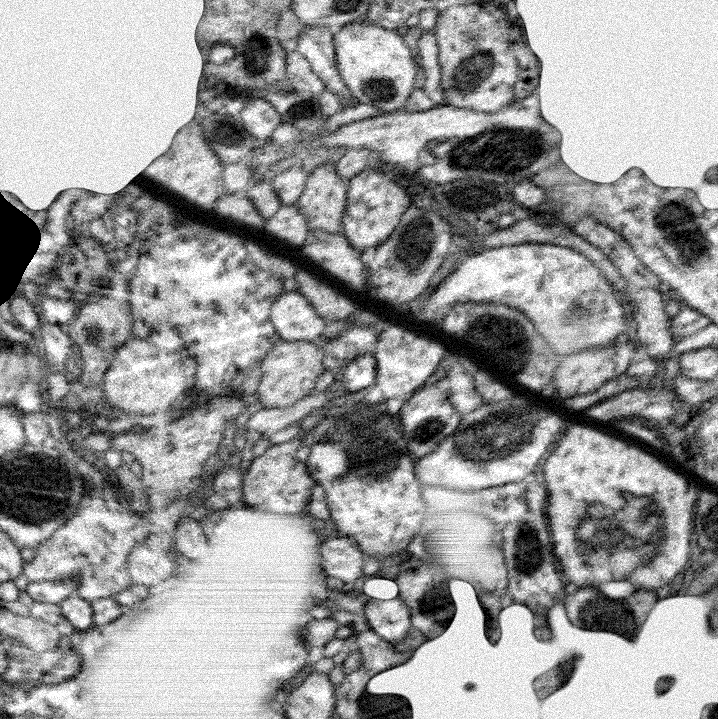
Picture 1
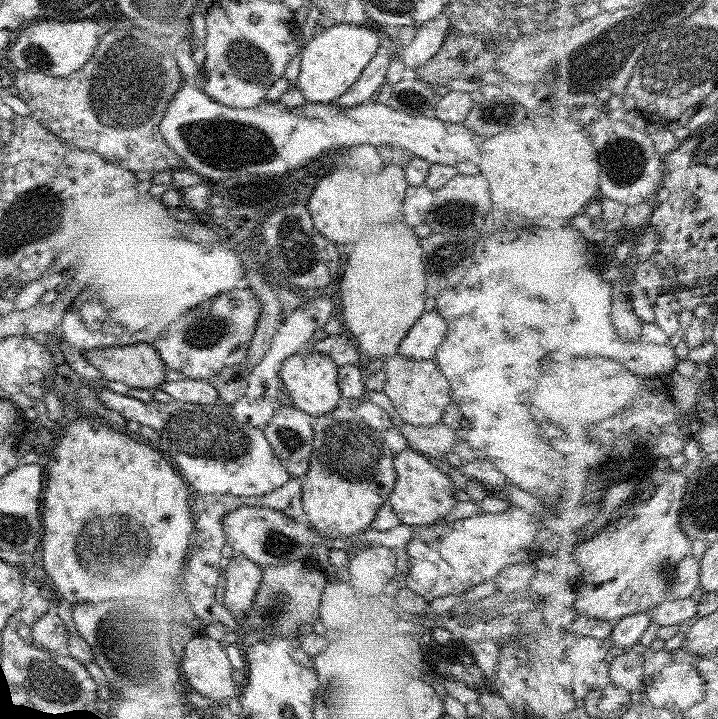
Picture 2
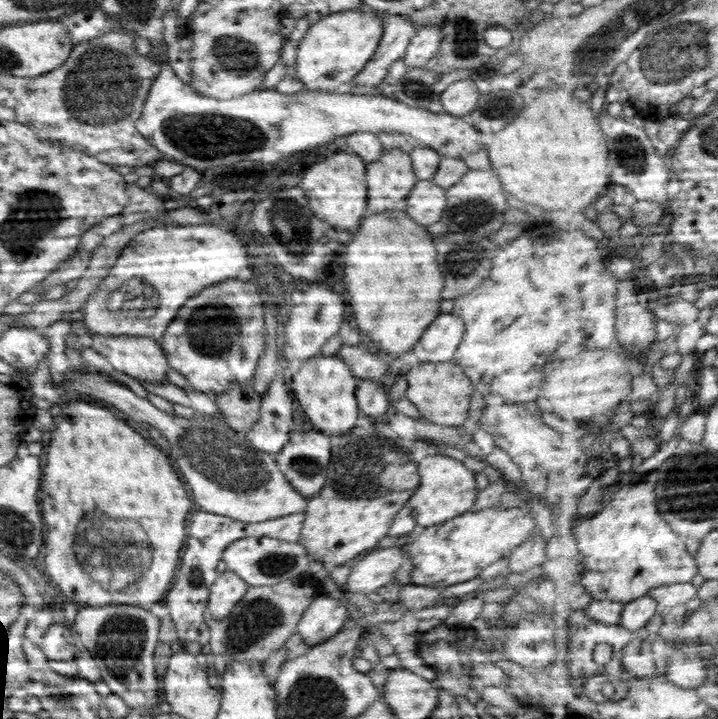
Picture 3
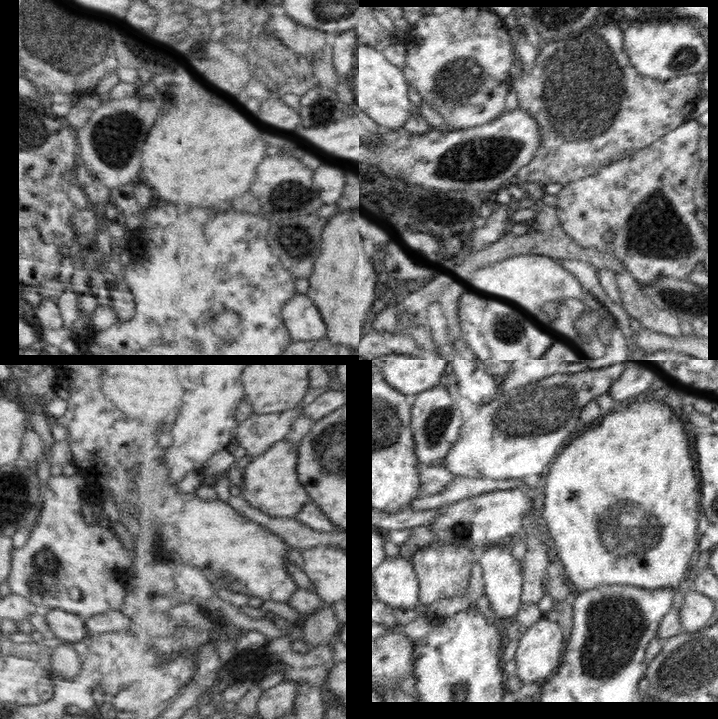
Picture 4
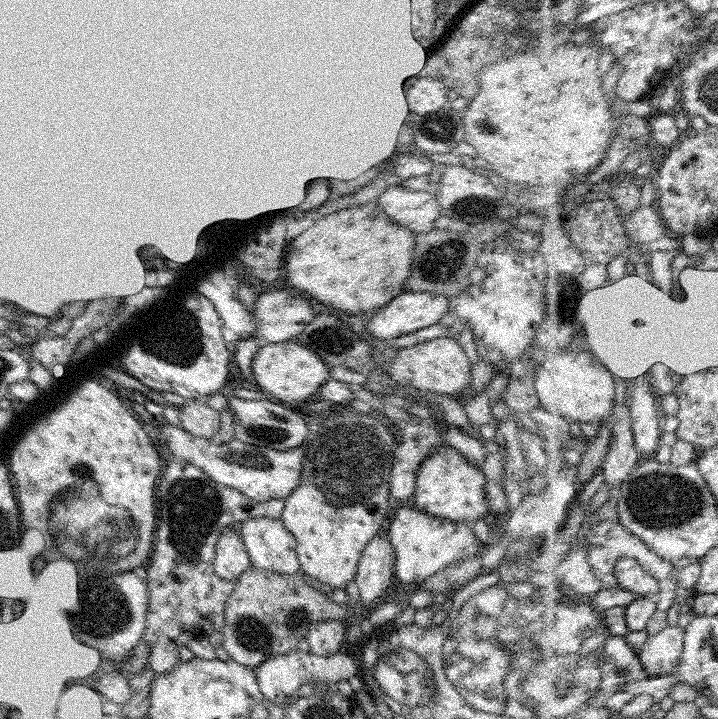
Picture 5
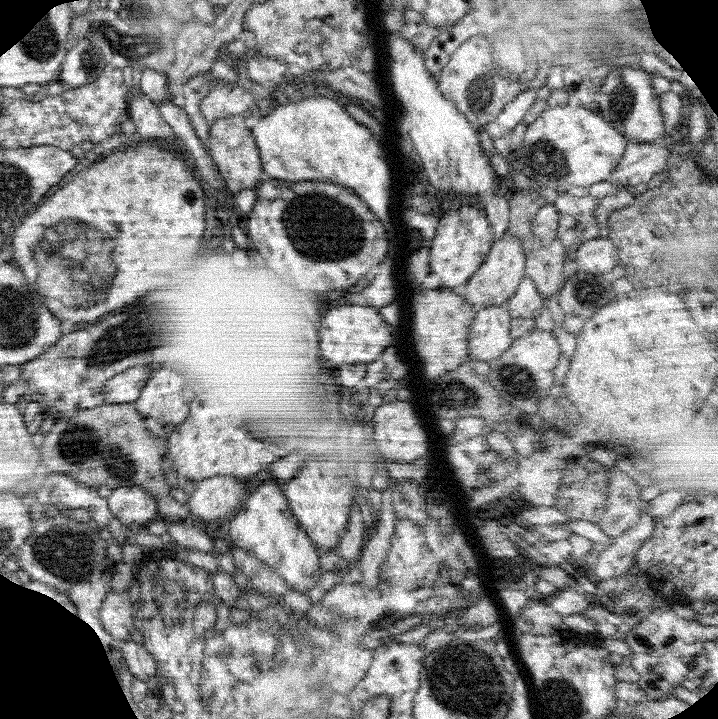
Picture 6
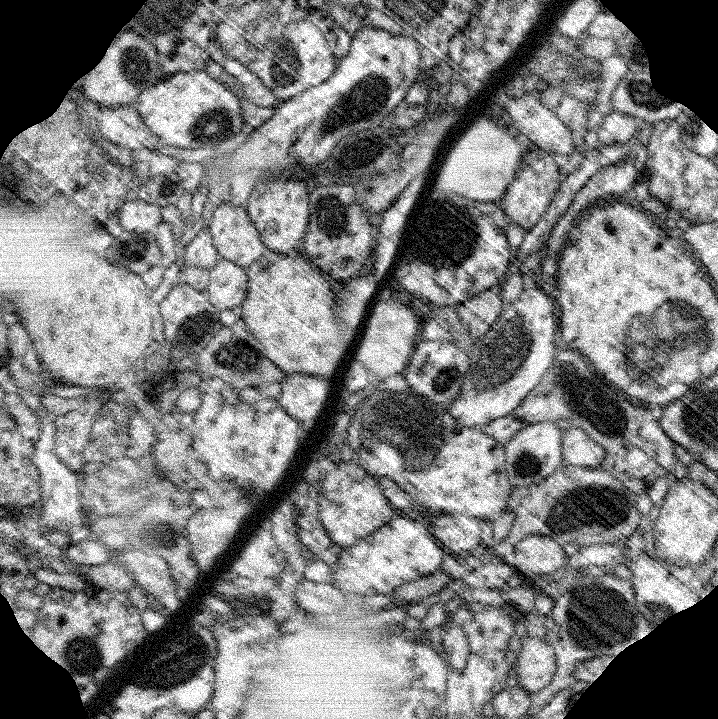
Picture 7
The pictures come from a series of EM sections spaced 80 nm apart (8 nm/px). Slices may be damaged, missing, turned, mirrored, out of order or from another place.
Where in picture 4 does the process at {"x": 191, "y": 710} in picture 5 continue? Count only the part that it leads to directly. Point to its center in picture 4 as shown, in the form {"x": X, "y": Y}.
{"x": 540, "y": 645}

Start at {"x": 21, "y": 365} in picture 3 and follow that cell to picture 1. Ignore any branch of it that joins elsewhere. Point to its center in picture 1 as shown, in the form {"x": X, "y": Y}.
{"x": 706, "y": 364}

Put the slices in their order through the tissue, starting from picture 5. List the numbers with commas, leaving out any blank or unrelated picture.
5, 6, 7, 1, 3, 2, 4

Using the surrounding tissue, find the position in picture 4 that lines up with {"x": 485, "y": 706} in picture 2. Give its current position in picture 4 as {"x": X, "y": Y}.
{"x": 213, "y": 705}

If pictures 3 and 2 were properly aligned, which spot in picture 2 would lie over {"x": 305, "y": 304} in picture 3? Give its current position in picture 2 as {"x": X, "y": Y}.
{"x": 305, "y": 305}

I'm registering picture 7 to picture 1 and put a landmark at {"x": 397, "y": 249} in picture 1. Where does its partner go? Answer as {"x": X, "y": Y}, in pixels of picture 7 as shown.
{"x": 327, "y": 234}

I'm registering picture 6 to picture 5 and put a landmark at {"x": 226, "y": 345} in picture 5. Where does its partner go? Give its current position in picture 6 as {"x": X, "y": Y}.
{"x": 356, "y": 281}

